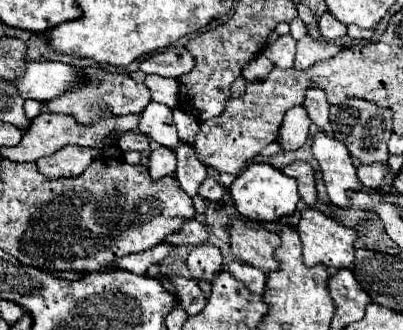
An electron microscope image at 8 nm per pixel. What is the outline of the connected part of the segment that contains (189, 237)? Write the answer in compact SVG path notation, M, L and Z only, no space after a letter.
M187 220L175 234L169 234L163 242L167 244L203 244L207 242L207 230L197 220Z

